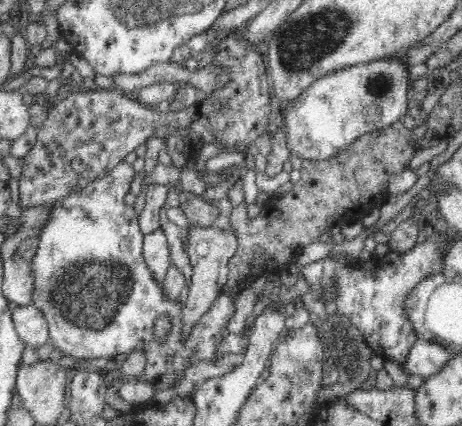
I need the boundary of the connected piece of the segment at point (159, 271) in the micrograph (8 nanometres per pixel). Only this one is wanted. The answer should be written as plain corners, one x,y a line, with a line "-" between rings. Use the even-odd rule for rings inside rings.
161,228
144,236
143,257
155,281
162,283
171,262
167,238

